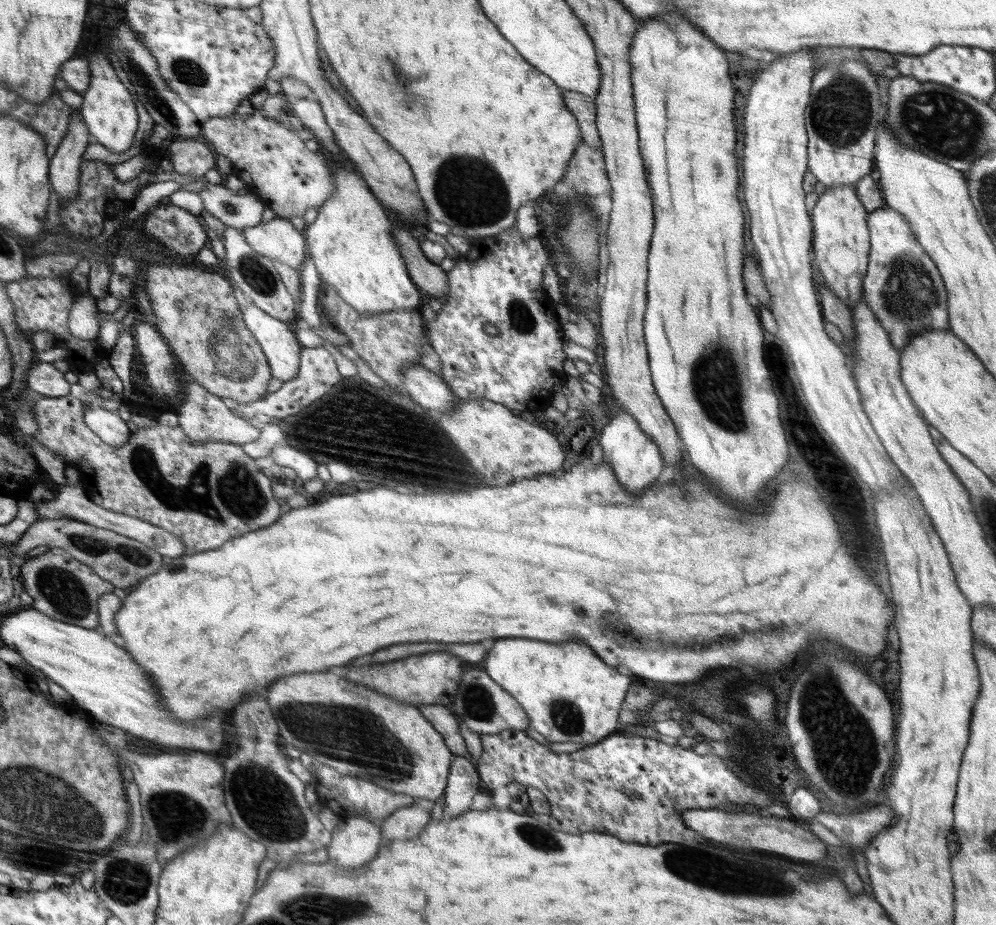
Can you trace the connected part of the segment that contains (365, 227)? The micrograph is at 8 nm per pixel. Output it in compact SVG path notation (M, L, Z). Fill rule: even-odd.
M342 168L335 174L336 194L326 204L318 208L318 217L312 224L304 228L307 256L314 261L319 279L322 283L333 286L342 298L356 310L365 315L375 315L391 310L412 310L420 302L418 288L410 280L406 272L407 263L396 246L396 238L392 236L392 226L388 222L386 212L376 202L376 198L368 192L364 180L355 173Z

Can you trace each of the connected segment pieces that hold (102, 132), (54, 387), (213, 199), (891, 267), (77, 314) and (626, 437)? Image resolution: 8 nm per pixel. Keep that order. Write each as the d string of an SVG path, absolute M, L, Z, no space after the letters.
M94 53L88 61L91 77L88 88L82 94L83 102L79 112L83 114L91 141L99 142L116 154L126 152L132 146L138 128L138 114L136 114L134 100L130 92L124 88L124 84L120 82L120 78L116 76L110 62L101 53Z
M40 361L29 371L29 388L41 397L58 398L70 392L70 384L52 363Z
M208 183L204 190L198 192L198 197L204 203L204 210L222 221L226 227L242 230L262 223L266 205L251 193L239 196L230 192L224 183Z
M883 207L868 214L870 252L863 280L863 297L880 326L888 333L892 346L900 352L908 341L928 329L949 330L946 312L947 292L940 274L918 243L904 216Z
M88 291L79 294L68 312L70 334L82 341L96 339L100 332L100 324L96 319L97 312L97 300Z
M621 407L620 413L614 417L612 422L608 423L608 426L603 428L604 432L600 436L603 463L612 467L617 481L630 494L640 494L649 488L664 469L658 445L651 436L640 430L638 423L629 412Z

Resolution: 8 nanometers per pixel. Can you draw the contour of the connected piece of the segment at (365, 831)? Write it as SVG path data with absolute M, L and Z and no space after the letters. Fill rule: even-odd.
M348 817L340 823L339 829L332 831L333 836L328 844L329 860L336 865L358 868L370 862L381 845L382 830L370 817Z

